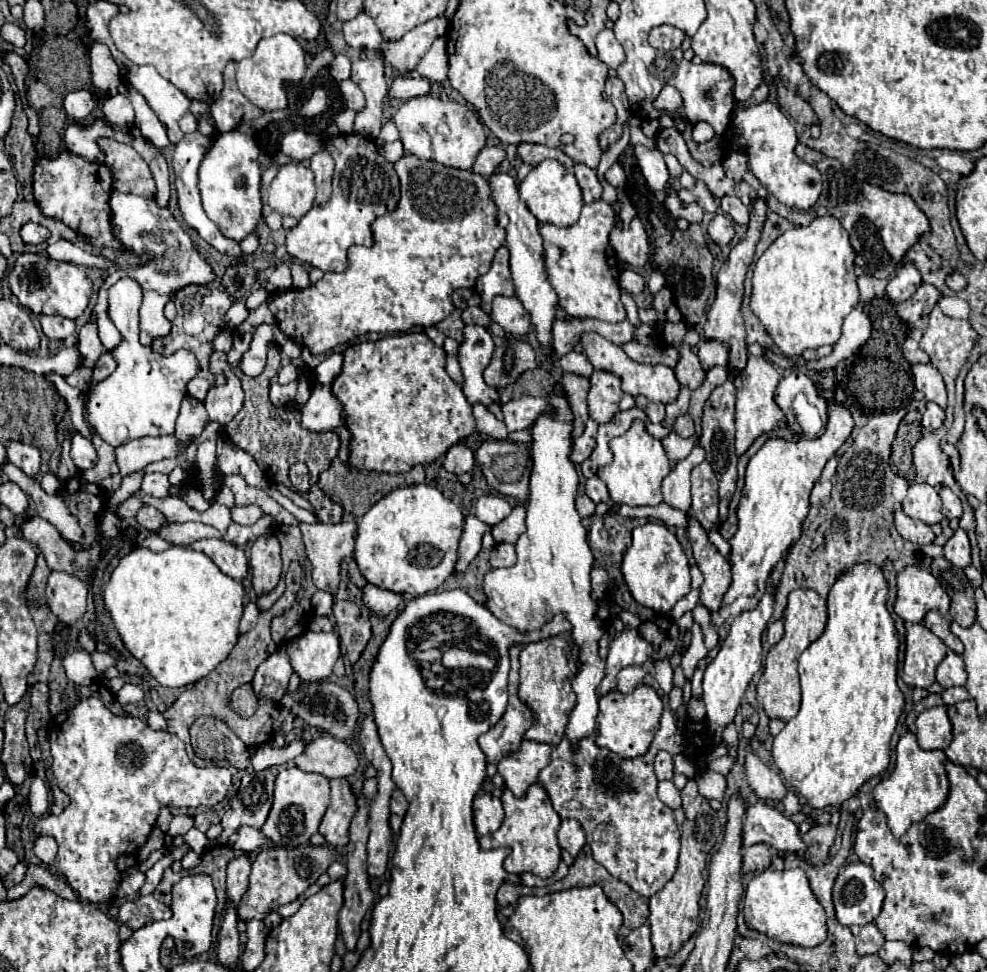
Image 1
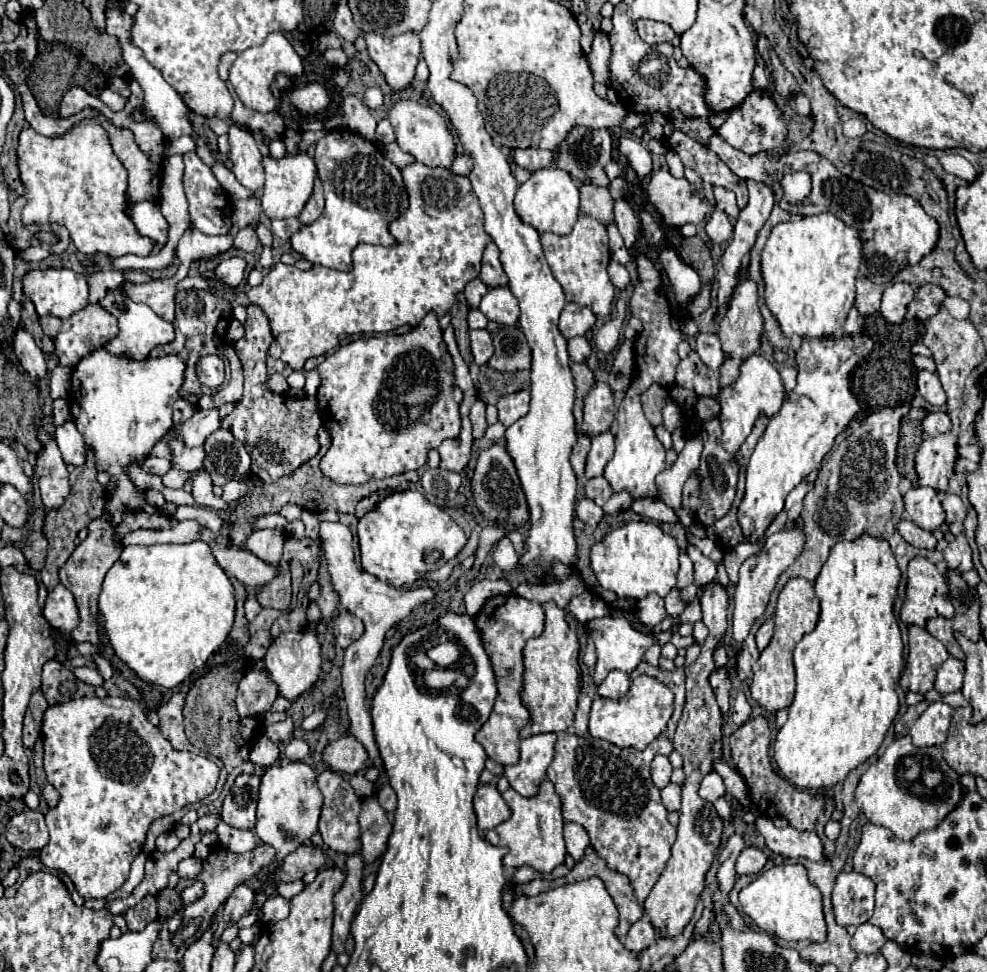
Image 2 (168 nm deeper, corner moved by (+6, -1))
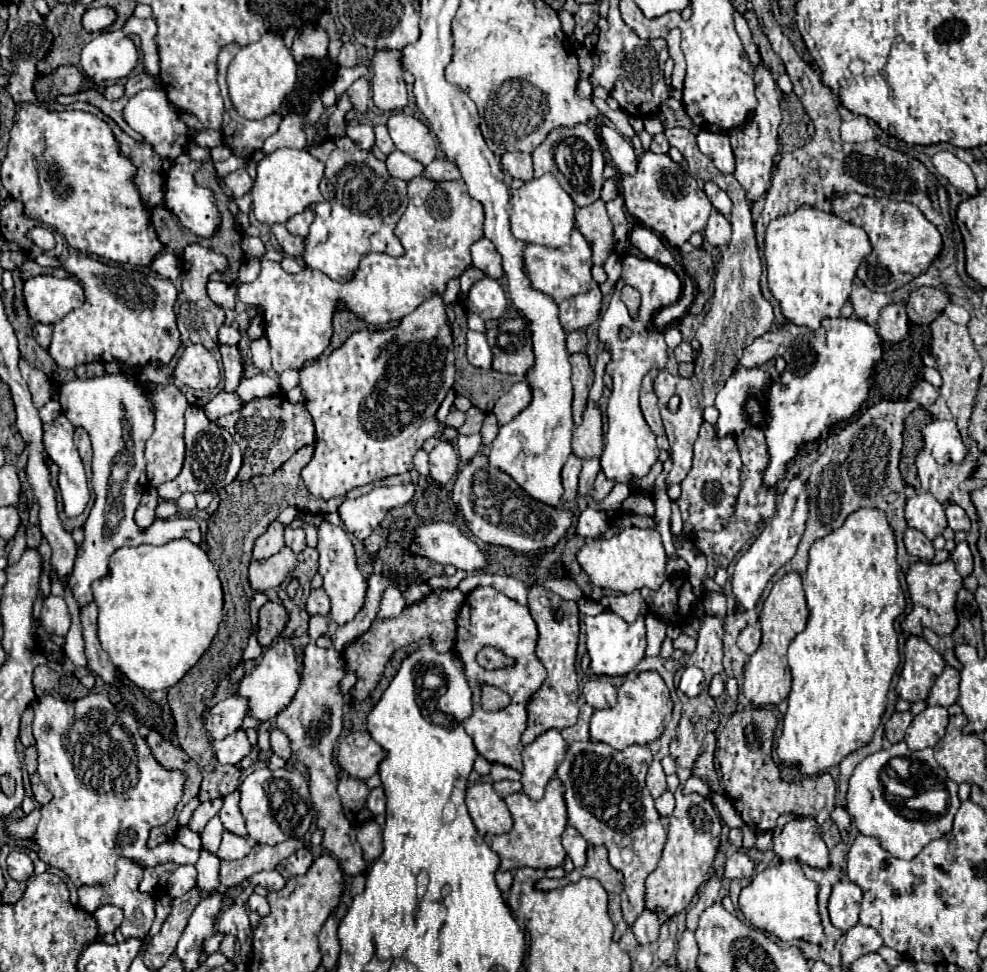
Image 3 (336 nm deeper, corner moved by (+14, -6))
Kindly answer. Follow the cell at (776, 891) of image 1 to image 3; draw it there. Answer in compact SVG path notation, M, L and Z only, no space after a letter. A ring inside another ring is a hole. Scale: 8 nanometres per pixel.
M782 861L780 865L768 867L762 873L758 873L748 887L742 889L738 907L744 913L744 917L760 931L770 933L778 937L780 941L794 941L802 939L808 943L822 943L824 931L818 915L816 905L818 885L810 879L806 879L802 867L798 861Z

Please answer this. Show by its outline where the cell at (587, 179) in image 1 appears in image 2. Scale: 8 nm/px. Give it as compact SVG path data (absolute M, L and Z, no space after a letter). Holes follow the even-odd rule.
M582 184L580 186L580 210L596 220L600 220L604 226L614 222L612 216L614 200L608 192L608 188L592 186L592 184Z

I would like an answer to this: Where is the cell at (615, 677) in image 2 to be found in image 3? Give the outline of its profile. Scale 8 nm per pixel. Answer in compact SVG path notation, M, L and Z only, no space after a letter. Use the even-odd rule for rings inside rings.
M592 679L582 689L584 699L594 709L608 709L616 705L616 687L604 679Z

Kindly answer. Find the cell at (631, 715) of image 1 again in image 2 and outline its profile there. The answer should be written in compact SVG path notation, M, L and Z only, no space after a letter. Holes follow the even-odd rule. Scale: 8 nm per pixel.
M636 676L628 688L628 694L614 702L608 698L596 698L590 710L590 734L600 740L608 740L620 748L644 750L658 734L664 732L666 722L674 712L674 694L668 686L652 676Z

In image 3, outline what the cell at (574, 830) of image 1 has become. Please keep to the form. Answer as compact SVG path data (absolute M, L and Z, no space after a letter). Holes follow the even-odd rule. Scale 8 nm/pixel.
M566 827L566 831L562 833L562 845L566 849L566 855L574 861L574 867L582 867L586 863L586 847L588 843L584 841L584 837L574 829L574 827Z

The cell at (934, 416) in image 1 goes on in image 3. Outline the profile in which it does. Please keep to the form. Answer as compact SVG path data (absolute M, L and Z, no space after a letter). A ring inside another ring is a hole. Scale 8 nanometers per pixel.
M934 419L922 429L922 435L924 435L924 447L932 451L938 463L964 459L966 447L962 445L962 439L954 421Z

